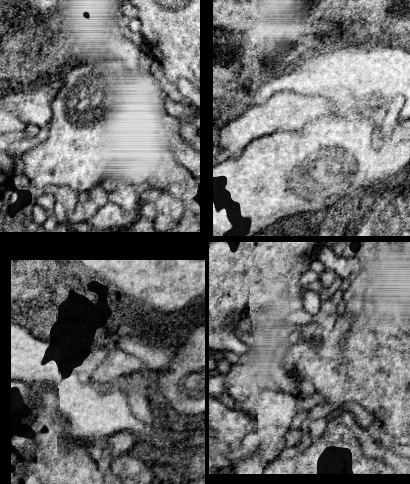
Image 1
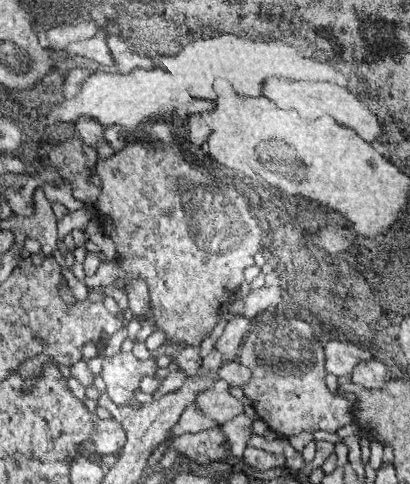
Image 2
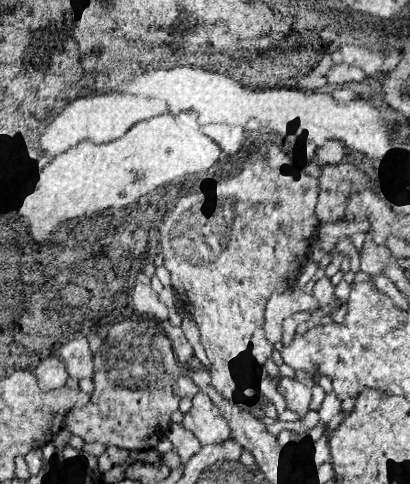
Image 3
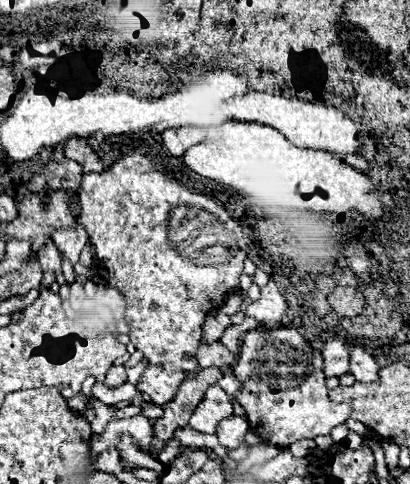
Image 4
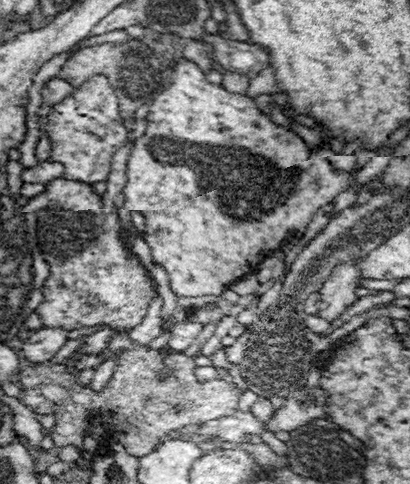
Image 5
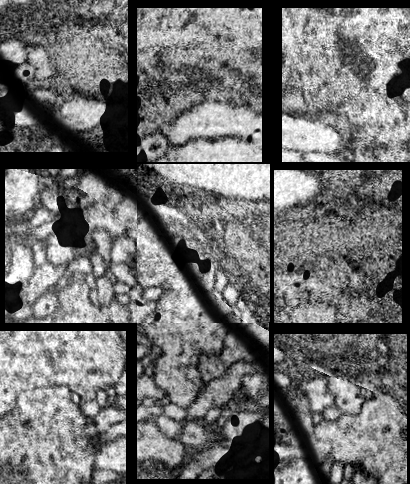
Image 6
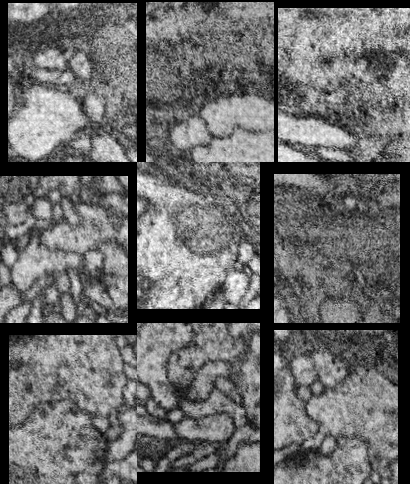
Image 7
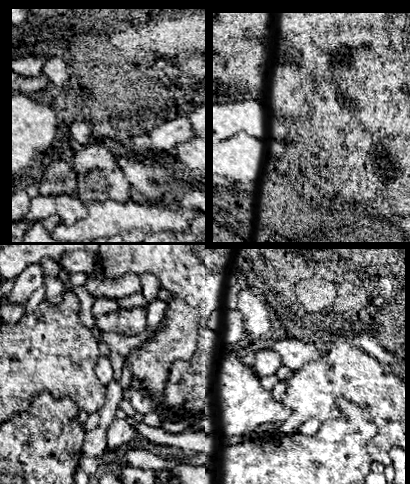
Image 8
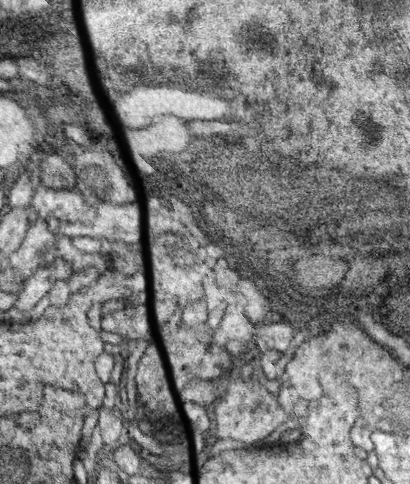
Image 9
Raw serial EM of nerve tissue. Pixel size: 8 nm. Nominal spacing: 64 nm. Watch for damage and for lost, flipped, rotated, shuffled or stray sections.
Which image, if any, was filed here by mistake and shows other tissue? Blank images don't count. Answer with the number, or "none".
5

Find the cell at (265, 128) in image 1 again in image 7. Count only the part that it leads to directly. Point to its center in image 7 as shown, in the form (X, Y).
(252, 113)

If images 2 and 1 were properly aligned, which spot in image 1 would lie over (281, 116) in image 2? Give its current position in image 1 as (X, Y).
(331, 128)

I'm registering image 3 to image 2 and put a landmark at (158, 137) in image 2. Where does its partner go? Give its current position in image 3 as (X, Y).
(265, 153)

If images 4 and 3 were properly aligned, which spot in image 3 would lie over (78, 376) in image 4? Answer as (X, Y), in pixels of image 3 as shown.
(337, 378)

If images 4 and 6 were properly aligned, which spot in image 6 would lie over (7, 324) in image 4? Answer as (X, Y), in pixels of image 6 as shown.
(34, 315)

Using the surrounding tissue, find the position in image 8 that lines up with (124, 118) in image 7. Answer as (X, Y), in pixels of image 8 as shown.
(108, 125)

